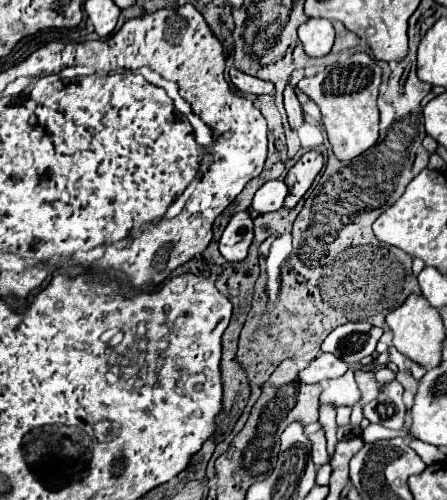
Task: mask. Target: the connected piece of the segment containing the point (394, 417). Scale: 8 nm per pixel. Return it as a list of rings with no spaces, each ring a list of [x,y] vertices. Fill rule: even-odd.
[[[396,379],[390,383],[378,383],[378,385],[380,385],[378,397],[362,407],[364,417],[370,423],[380,423],[390,429],[402,429],[404,417],[406,417],[406,407],[402,401],[404,387]]]

